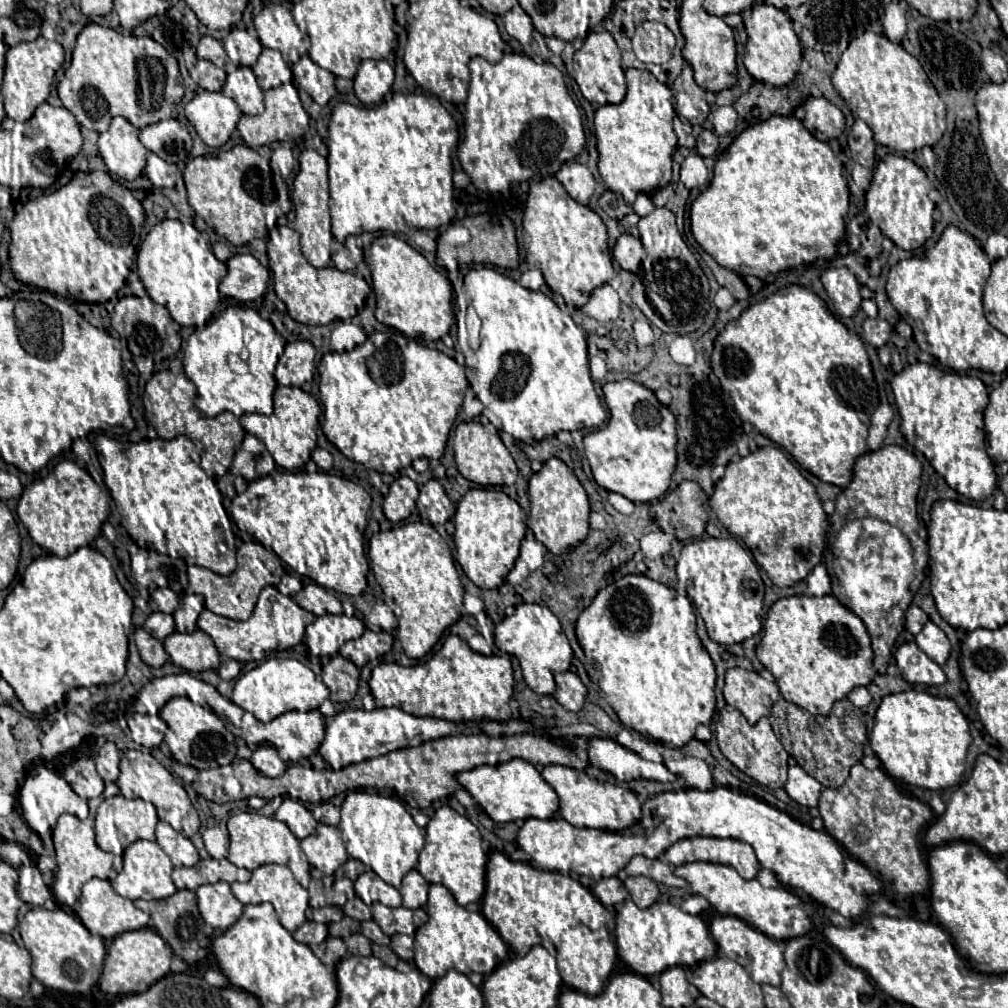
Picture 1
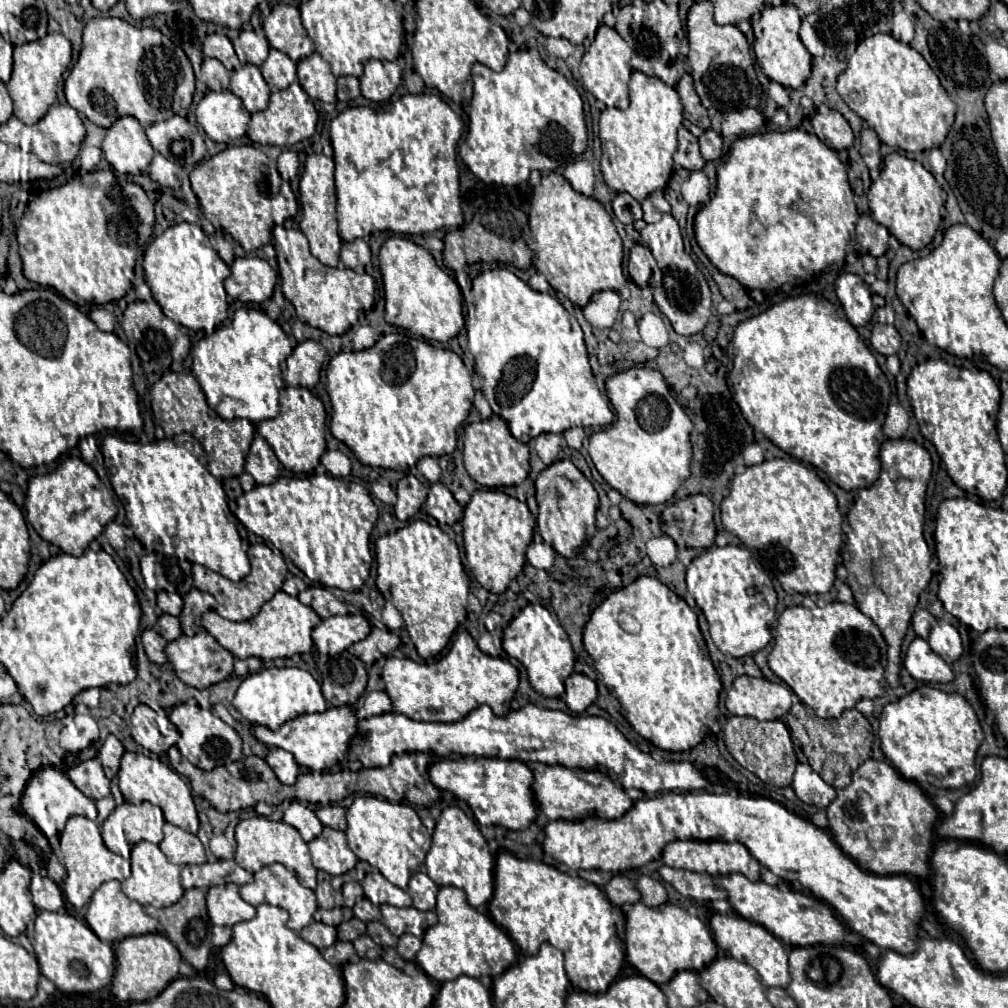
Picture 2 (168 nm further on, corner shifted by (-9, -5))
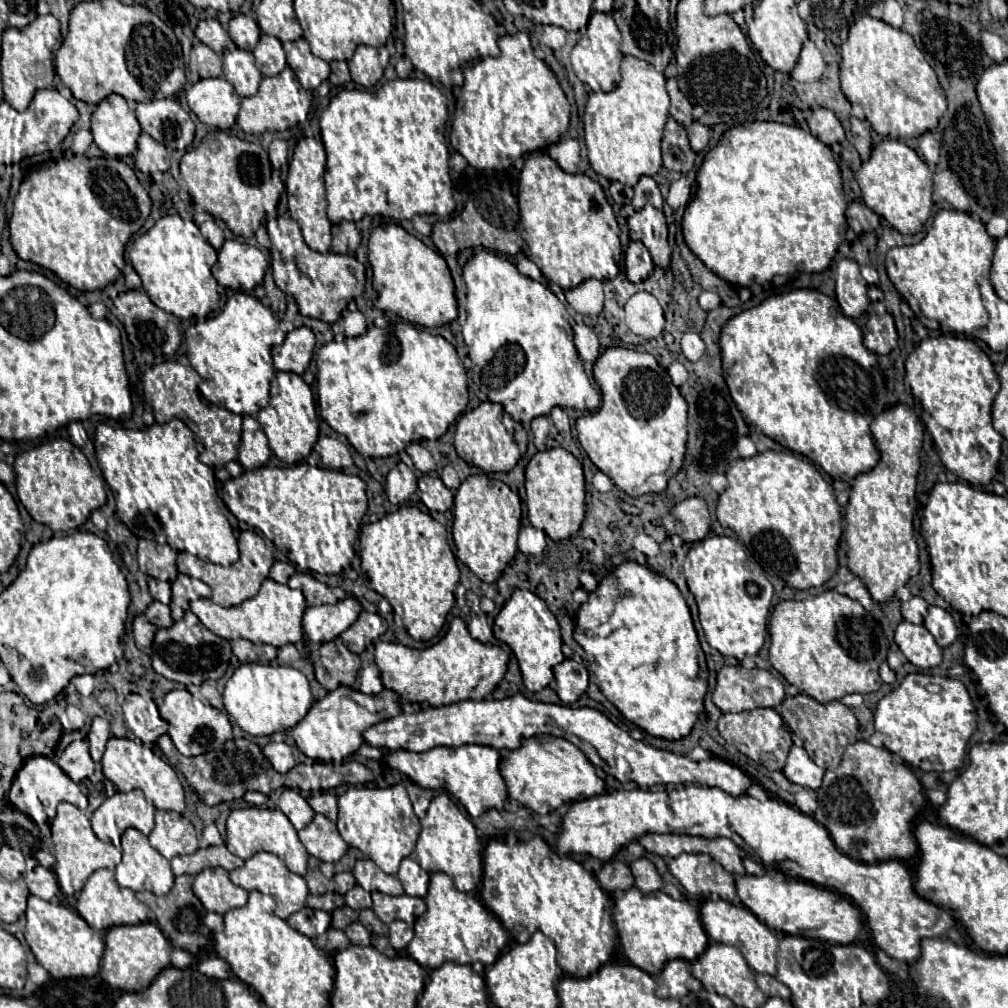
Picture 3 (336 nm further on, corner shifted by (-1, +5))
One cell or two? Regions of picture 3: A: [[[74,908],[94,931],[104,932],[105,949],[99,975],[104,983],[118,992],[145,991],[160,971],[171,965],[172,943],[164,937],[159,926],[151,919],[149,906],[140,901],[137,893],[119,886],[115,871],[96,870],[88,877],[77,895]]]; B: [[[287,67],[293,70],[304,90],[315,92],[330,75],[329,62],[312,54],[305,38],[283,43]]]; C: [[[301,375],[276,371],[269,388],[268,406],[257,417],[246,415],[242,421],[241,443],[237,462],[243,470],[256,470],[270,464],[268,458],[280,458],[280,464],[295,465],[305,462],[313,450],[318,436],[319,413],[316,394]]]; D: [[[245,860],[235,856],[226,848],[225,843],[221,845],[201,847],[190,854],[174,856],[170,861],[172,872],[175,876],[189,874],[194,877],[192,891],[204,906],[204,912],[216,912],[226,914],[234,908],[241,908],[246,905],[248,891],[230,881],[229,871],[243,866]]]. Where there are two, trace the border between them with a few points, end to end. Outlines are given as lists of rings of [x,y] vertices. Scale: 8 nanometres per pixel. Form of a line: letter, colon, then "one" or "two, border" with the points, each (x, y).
A: two, border (150, 919), (141, 923), (114, 925), (104, 932)
B: one
C: two, border (257, 417), (265, 436), (273, 455)
D: two, border (228, 871), (218, 866), (206, 867), (194, 877)

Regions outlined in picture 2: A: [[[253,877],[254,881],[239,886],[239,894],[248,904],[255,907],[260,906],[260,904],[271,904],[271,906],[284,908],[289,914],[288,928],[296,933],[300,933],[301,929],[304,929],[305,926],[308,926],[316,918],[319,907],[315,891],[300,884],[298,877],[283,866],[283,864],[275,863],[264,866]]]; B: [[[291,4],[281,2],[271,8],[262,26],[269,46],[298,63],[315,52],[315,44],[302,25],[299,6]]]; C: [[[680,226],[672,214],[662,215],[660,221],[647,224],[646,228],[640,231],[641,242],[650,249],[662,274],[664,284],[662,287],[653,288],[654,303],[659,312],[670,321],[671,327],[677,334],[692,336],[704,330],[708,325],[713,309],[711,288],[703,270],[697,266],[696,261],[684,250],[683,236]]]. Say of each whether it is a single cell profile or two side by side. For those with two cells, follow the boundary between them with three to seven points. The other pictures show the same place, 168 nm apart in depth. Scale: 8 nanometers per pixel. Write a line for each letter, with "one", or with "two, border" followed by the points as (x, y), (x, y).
A: one
B: one
C: one

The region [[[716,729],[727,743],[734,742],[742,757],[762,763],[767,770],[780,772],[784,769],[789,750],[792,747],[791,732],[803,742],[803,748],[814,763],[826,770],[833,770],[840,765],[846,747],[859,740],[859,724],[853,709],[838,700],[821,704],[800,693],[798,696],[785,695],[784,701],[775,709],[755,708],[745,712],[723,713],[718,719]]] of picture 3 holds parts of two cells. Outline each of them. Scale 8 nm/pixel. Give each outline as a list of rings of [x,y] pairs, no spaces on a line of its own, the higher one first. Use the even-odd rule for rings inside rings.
[[[800,693],[798,696],[785,695],[784,701],[775,710],[784,719],[786,728],[803,742],[803,748],[814,763],[826,770],[833,770],[840,765],[846,747],[859,740],[859,724],[853,709],[838,700],[821,704]]]
[[[755,708],[745,712],[723,713],[718,719],[716,729],[727,743],[734,742],[737,751],[742,757],[754,761],[757,764],[762,763],[767,770],[772,772],[780,772],[784,769],[789,750],[792,747],[791,731],[786,728],[784,719],[772,708]]]

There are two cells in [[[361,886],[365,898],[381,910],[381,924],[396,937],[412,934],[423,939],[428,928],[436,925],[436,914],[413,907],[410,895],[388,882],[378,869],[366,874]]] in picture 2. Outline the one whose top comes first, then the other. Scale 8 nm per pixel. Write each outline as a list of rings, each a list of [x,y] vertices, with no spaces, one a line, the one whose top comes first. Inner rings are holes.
[[[372,869],[365,877],[361,886],[364,889],[365,898],[368,898],[374,906],[388,904],[397,908],[413,907],[407,891],[388,882],[378,869]]]
[[[384,904],[381,910],[381,924],[384,924],[396,937],[412,934],[423,939],[428,928],[436,925],[436,914],[414,907],[397,908]]]

